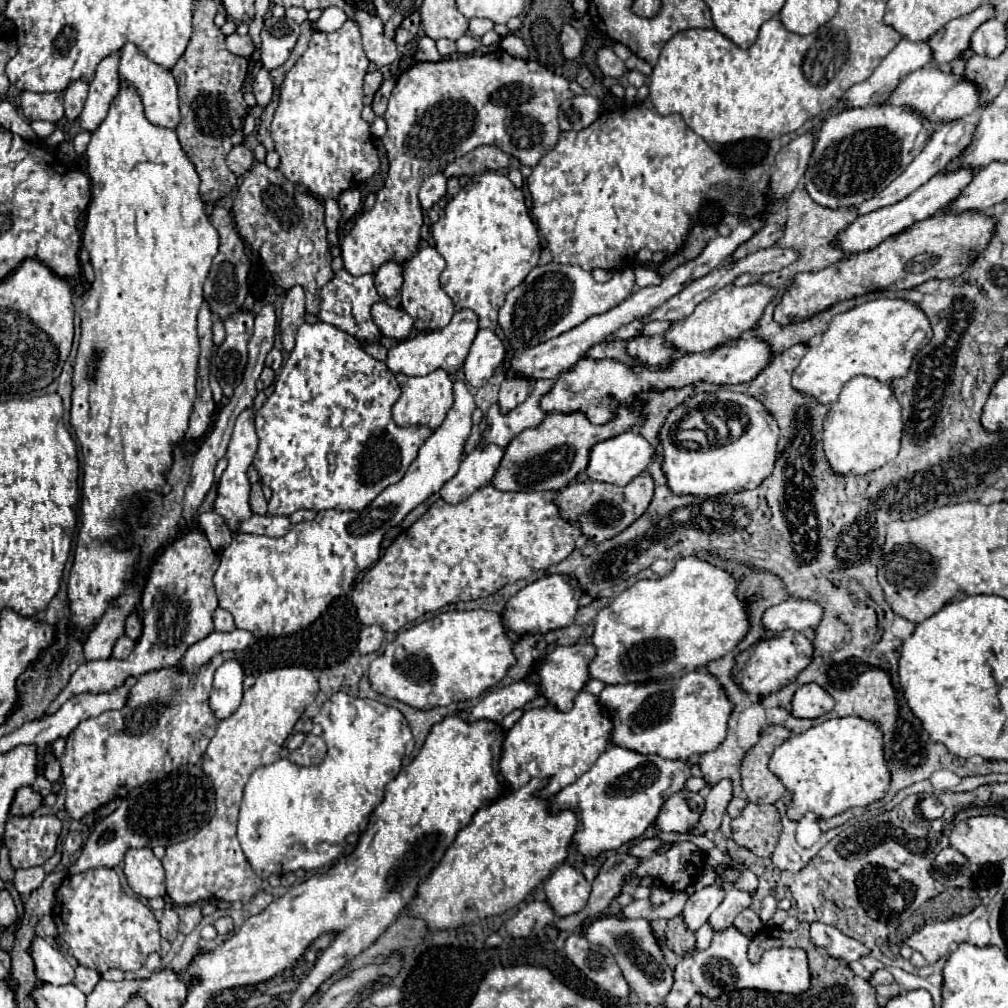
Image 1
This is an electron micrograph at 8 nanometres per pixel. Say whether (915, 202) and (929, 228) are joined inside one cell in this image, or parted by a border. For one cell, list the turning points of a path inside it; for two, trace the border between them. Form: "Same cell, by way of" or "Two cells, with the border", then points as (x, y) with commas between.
Two cells, with the border (877, 247), (882, 241), (914, 226), (914, 223), (922, 222), (924, 219), (929, 219), (939, 212), (947, 210)

